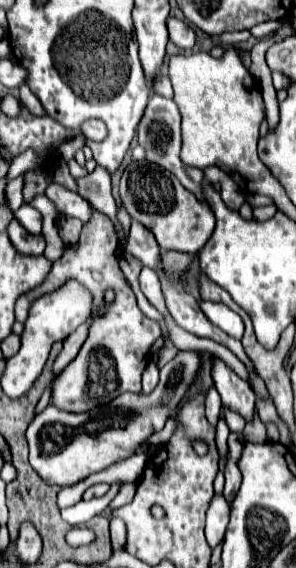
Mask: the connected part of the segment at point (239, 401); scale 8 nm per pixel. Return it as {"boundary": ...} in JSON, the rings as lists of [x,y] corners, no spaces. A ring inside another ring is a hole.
{"boundary":[[[220,359],[214,361],[212,375],[214,375],[216,389],[222,397],[222,405],[228,407],[230,411],[238,413],[240,417],[244,417],[246,423],[252,423],[256,397],[254,397],[254,391],[250,389],[250,385],[246,381],[242,381],[232,369],[228,369]]]}

